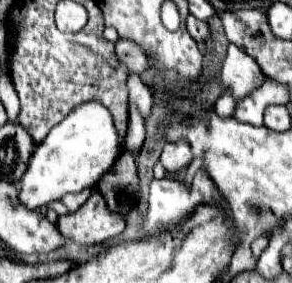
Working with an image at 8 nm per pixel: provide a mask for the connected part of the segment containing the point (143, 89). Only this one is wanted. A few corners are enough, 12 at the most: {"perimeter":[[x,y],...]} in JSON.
{"perimeter":[[129,74],[129,100],[151,114],[151,88],[139,74]]}

